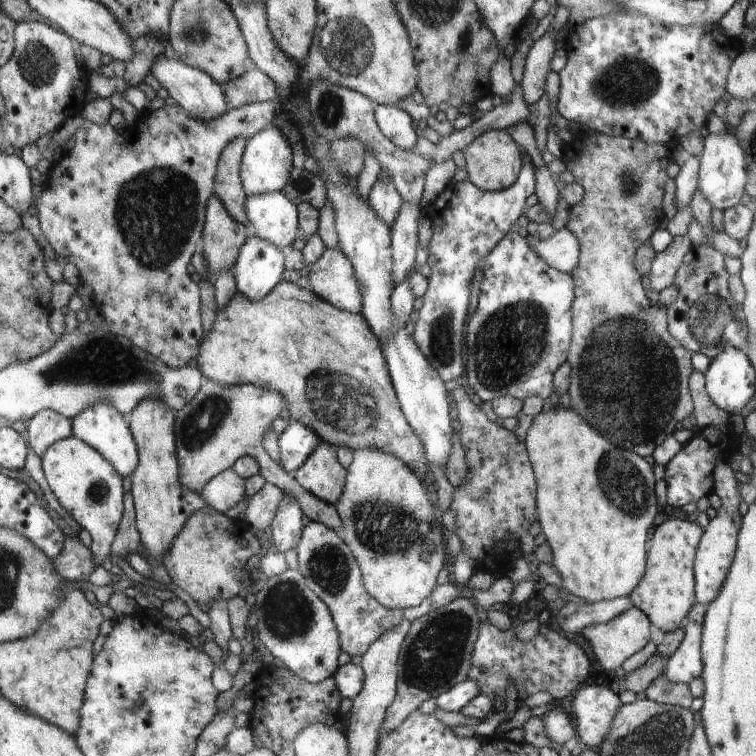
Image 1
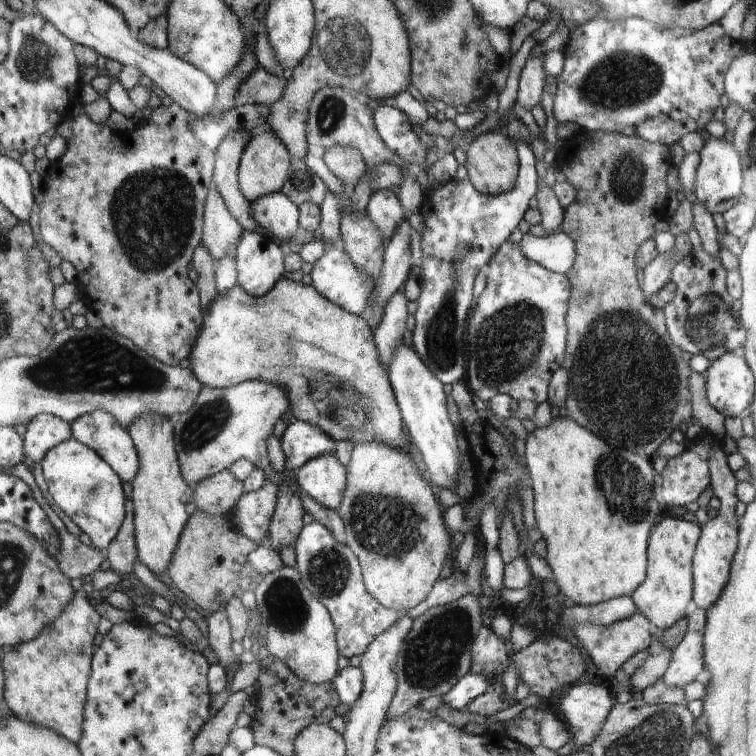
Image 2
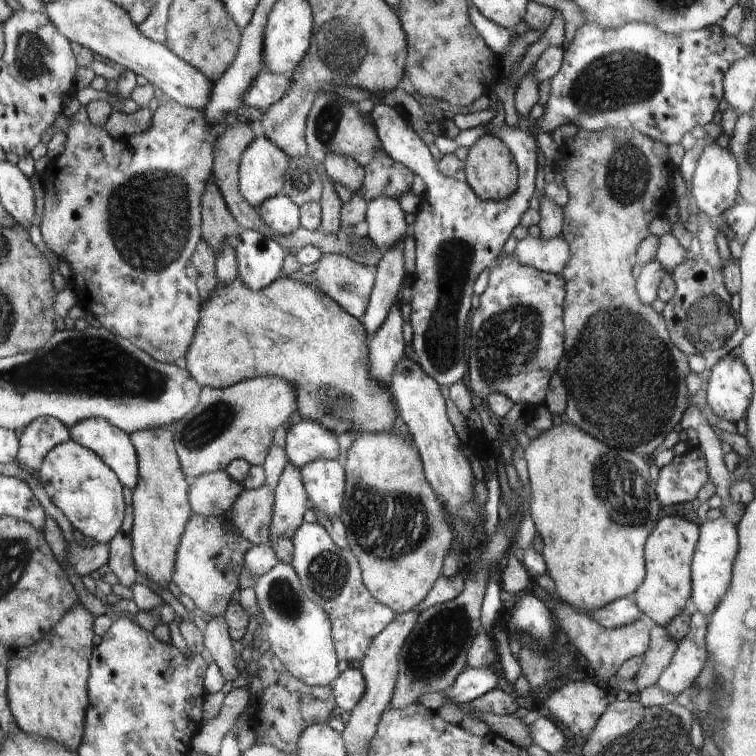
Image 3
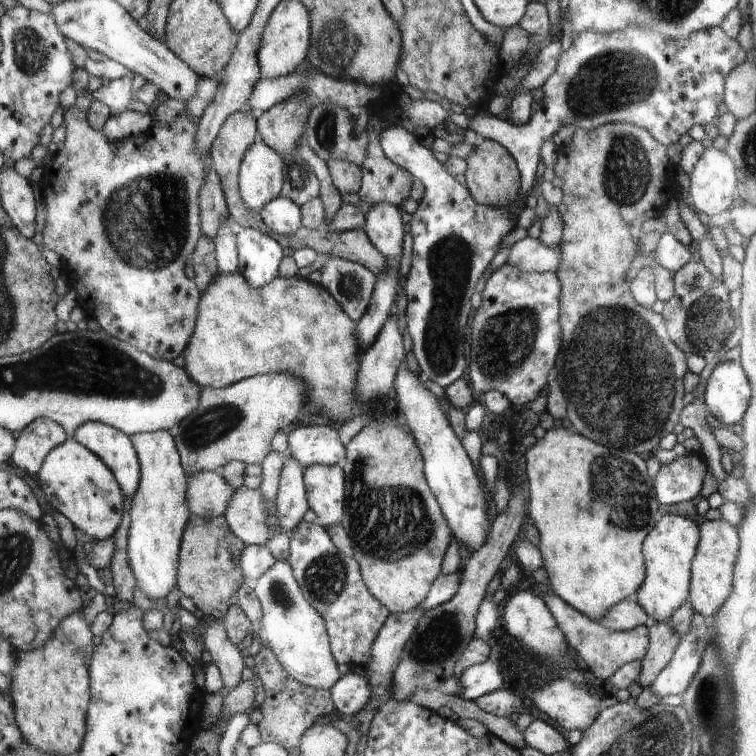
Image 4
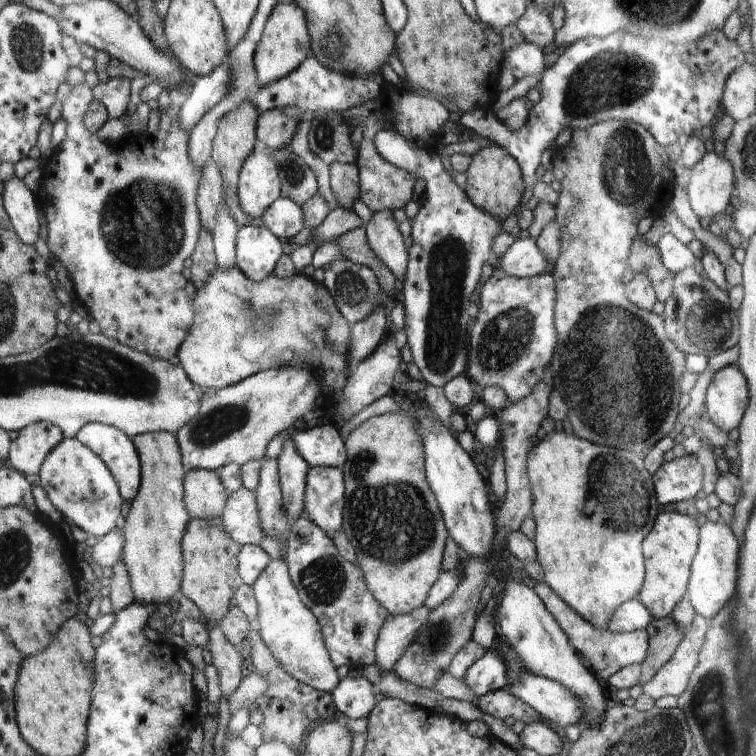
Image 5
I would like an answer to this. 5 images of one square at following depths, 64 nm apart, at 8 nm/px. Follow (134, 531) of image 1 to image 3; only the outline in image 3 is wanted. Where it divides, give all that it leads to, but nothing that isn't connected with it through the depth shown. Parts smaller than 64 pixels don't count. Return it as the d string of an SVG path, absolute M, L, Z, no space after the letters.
M126 508L124 524L118 530L118 534L108 543L110 556L107 562L109 570L116 574L118 583L130 588L138 576L134 560L132 560L132 527L133 508Z

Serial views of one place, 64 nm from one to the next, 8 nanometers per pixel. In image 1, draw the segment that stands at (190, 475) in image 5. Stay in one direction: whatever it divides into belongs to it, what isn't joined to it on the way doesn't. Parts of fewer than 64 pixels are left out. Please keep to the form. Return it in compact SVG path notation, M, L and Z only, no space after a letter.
M232 469L220 472L200 494L210 509L224 513L247 496L246 481Z

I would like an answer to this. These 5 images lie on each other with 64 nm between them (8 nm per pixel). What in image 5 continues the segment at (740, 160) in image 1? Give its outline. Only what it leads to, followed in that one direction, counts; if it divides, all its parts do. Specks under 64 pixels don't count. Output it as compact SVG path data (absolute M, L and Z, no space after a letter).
M707 151L704 156L690 169L690 182L686 186L692 210L705 222L718 218L722 210L730 204L730 194L734 194L734 166L726 156L716 151Z

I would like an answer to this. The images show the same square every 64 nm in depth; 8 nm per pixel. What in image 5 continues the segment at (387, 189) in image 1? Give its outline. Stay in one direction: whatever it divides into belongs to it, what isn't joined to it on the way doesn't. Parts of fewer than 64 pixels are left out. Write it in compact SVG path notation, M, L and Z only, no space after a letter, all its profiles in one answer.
M378 210L364 227L370 250L376 254L380 262L386 264L386 268L401 284L407 269L409 254L399 225L400 222L396 221L392 210Z

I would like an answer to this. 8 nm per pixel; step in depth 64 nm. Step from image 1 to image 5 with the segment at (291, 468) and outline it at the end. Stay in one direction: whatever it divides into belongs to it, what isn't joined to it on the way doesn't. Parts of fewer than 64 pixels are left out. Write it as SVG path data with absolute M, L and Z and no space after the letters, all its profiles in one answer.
M330 424L291 435L298 456L311 467L338 467L347 460L346 441Z

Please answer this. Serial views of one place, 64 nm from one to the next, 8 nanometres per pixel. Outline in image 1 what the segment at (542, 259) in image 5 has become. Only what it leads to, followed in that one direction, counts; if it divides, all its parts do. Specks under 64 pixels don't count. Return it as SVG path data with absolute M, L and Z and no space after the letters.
M568 228L556 230L545 240L528 235L528 241L552 268L564 273L572 272L576 268L580 256L580 242Z

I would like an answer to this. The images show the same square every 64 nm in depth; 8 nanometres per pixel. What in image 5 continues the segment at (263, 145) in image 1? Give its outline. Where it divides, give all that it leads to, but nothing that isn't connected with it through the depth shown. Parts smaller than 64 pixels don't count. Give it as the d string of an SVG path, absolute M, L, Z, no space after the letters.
M259 145L256 152L251 152L250 158L243 164L243 172L239 175L239 204L248 216L261 218L280 196L282 182L279 164L268 148Z

